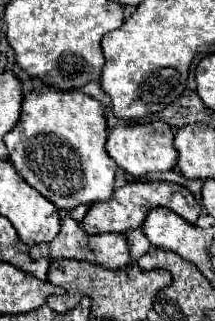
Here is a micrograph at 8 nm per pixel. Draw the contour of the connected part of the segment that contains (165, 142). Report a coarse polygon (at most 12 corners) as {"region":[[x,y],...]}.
{"region":[[163,121],[109,131],[109,157],[133,177],[177,165]]}

